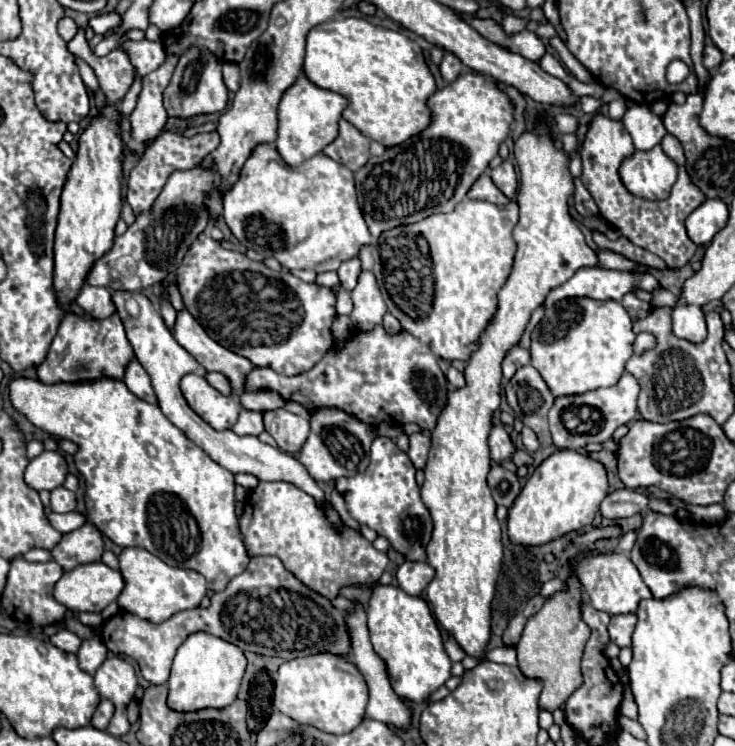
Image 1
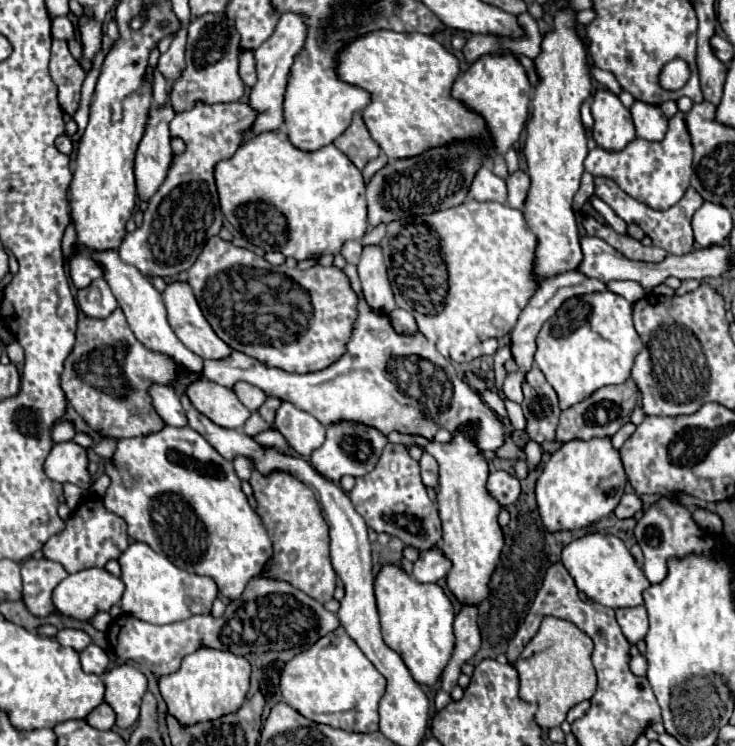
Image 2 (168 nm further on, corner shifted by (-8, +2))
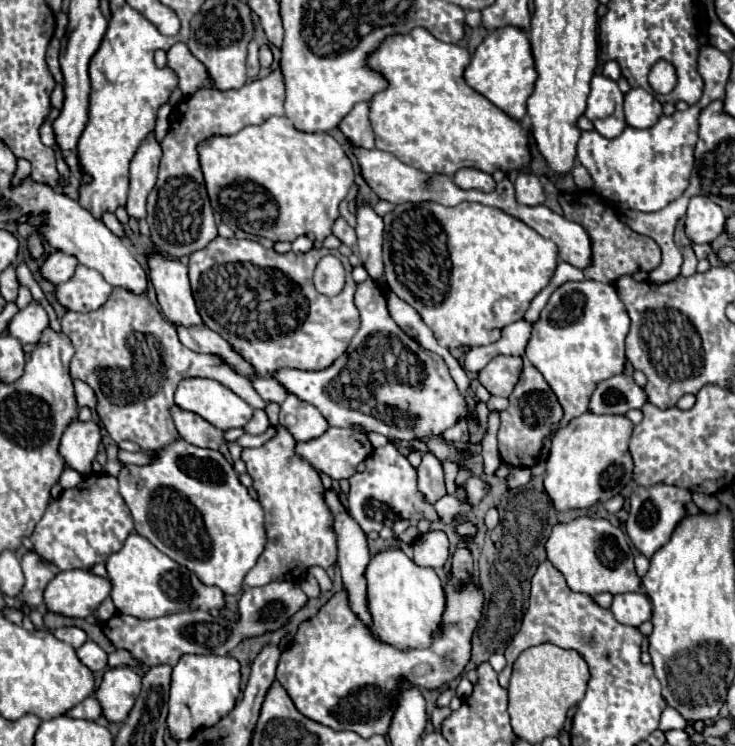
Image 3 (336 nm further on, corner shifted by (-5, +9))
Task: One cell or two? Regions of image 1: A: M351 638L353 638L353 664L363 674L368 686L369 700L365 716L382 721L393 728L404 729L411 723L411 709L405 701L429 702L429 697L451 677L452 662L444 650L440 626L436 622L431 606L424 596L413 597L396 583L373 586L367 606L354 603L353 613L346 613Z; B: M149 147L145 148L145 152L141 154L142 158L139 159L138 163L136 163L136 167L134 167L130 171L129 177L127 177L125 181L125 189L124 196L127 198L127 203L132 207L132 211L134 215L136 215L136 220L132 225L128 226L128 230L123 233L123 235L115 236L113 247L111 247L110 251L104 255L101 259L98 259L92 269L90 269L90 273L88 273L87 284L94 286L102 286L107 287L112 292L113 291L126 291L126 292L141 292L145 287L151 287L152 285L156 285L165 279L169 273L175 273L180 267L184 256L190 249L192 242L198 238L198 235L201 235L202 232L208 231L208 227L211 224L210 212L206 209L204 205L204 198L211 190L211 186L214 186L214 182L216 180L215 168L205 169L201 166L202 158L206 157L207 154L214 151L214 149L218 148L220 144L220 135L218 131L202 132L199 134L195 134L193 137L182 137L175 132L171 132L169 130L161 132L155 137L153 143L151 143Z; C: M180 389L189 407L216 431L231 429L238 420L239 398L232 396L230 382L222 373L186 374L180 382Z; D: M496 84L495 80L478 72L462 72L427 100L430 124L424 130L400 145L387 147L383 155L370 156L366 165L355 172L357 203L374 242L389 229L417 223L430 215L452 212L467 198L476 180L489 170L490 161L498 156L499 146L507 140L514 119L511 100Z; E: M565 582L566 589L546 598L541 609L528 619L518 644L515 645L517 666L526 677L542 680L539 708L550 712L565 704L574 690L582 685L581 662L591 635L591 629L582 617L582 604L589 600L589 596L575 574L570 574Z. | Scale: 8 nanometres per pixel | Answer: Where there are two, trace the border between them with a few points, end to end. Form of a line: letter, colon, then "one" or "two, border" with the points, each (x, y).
A: two, border (365, 608), (366, 625), (373, 651), (385, 667), (392, 690), (405, 700)
B: two, border (200, 166), (198, 165), (187, 170), (176, 170), (166, 180), (151, 206), (136, 216)
C: two, border (202, 373), (202, 376), (215, 388), (223, 394), (231, 396)
D: one
E: one

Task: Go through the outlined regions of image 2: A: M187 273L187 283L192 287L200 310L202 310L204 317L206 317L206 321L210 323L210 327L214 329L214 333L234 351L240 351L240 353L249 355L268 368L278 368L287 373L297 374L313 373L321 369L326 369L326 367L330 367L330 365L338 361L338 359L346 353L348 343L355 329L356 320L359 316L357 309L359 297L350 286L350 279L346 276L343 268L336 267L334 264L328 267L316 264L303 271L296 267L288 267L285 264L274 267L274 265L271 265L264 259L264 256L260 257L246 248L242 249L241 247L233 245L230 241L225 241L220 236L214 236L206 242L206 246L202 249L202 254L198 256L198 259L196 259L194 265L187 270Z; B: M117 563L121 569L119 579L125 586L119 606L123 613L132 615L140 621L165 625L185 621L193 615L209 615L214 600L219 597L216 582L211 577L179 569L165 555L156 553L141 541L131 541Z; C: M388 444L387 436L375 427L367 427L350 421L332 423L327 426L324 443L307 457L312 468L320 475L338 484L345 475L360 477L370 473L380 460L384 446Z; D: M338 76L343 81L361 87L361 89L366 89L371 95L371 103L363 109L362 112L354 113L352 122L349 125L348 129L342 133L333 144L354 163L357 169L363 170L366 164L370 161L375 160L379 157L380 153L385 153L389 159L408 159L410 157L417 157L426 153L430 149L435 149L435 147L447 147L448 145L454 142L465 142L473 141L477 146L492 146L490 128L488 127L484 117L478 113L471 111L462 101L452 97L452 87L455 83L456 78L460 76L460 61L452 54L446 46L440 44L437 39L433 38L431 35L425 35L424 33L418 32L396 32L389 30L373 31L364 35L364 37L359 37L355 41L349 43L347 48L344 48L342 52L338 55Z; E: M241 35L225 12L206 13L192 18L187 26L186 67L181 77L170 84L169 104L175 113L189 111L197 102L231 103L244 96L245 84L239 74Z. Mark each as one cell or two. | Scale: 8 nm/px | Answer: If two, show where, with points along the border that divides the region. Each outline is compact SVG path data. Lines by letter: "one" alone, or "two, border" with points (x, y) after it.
A: one
B: one
C: one
D: two, border (361, 112), (362, 120), (369, 135), (382, 152)
E: one

